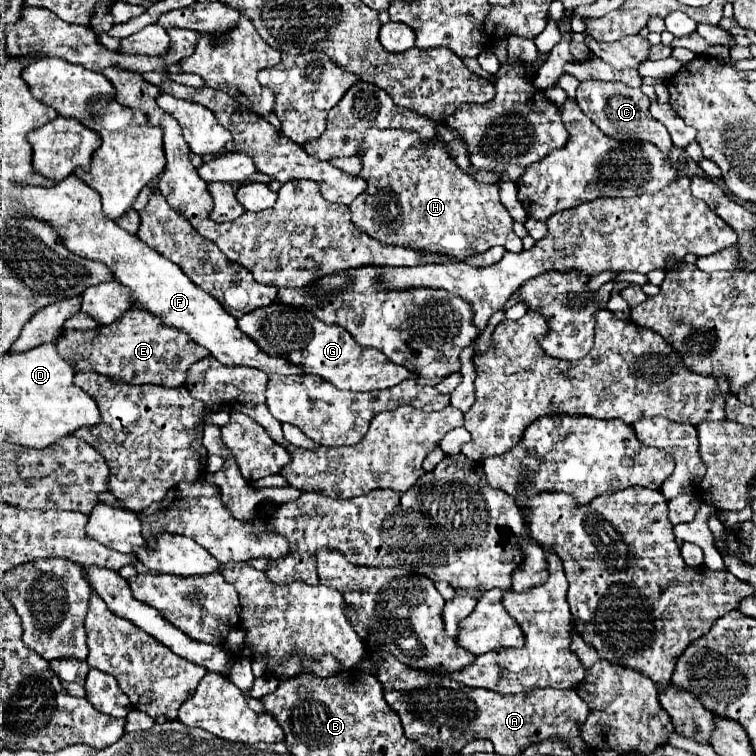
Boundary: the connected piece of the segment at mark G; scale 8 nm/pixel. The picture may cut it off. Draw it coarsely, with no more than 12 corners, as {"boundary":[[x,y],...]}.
{"boundary":[[273,302],[237,320],[267,354],[335,388],[415,378],[341,326]]}

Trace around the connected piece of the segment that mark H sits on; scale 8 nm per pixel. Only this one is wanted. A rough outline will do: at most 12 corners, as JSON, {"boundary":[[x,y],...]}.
{"boundary":[[369,128],[351,222],[467,260],[523,250],[441,140]]}

